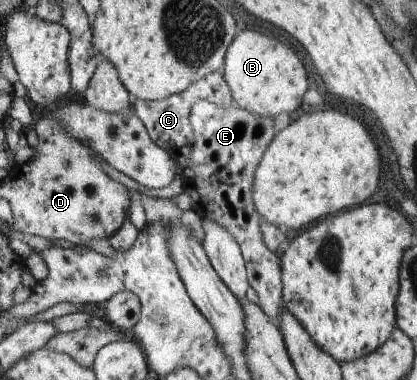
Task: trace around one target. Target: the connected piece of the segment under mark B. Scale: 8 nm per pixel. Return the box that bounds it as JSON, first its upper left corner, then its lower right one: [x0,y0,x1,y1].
[224,29,309,118]

